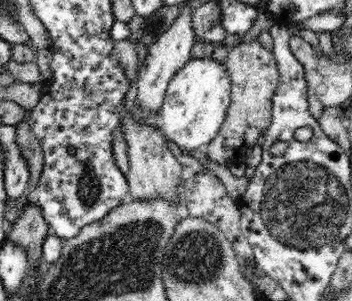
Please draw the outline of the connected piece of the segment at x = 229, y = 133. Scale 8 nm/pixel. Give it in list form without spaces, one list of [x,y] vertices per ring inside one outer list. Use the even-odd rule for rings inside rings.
[[[258,39],[233,46],[223,63],[231,79],[230,105],[217,136],[210,140],[207,155],[209,159],[228,166],[231,157],[253,147],[261,132],[269,128],[273,108],[271,100],[279,86],[280,72],[273,51],[265,48]]]

